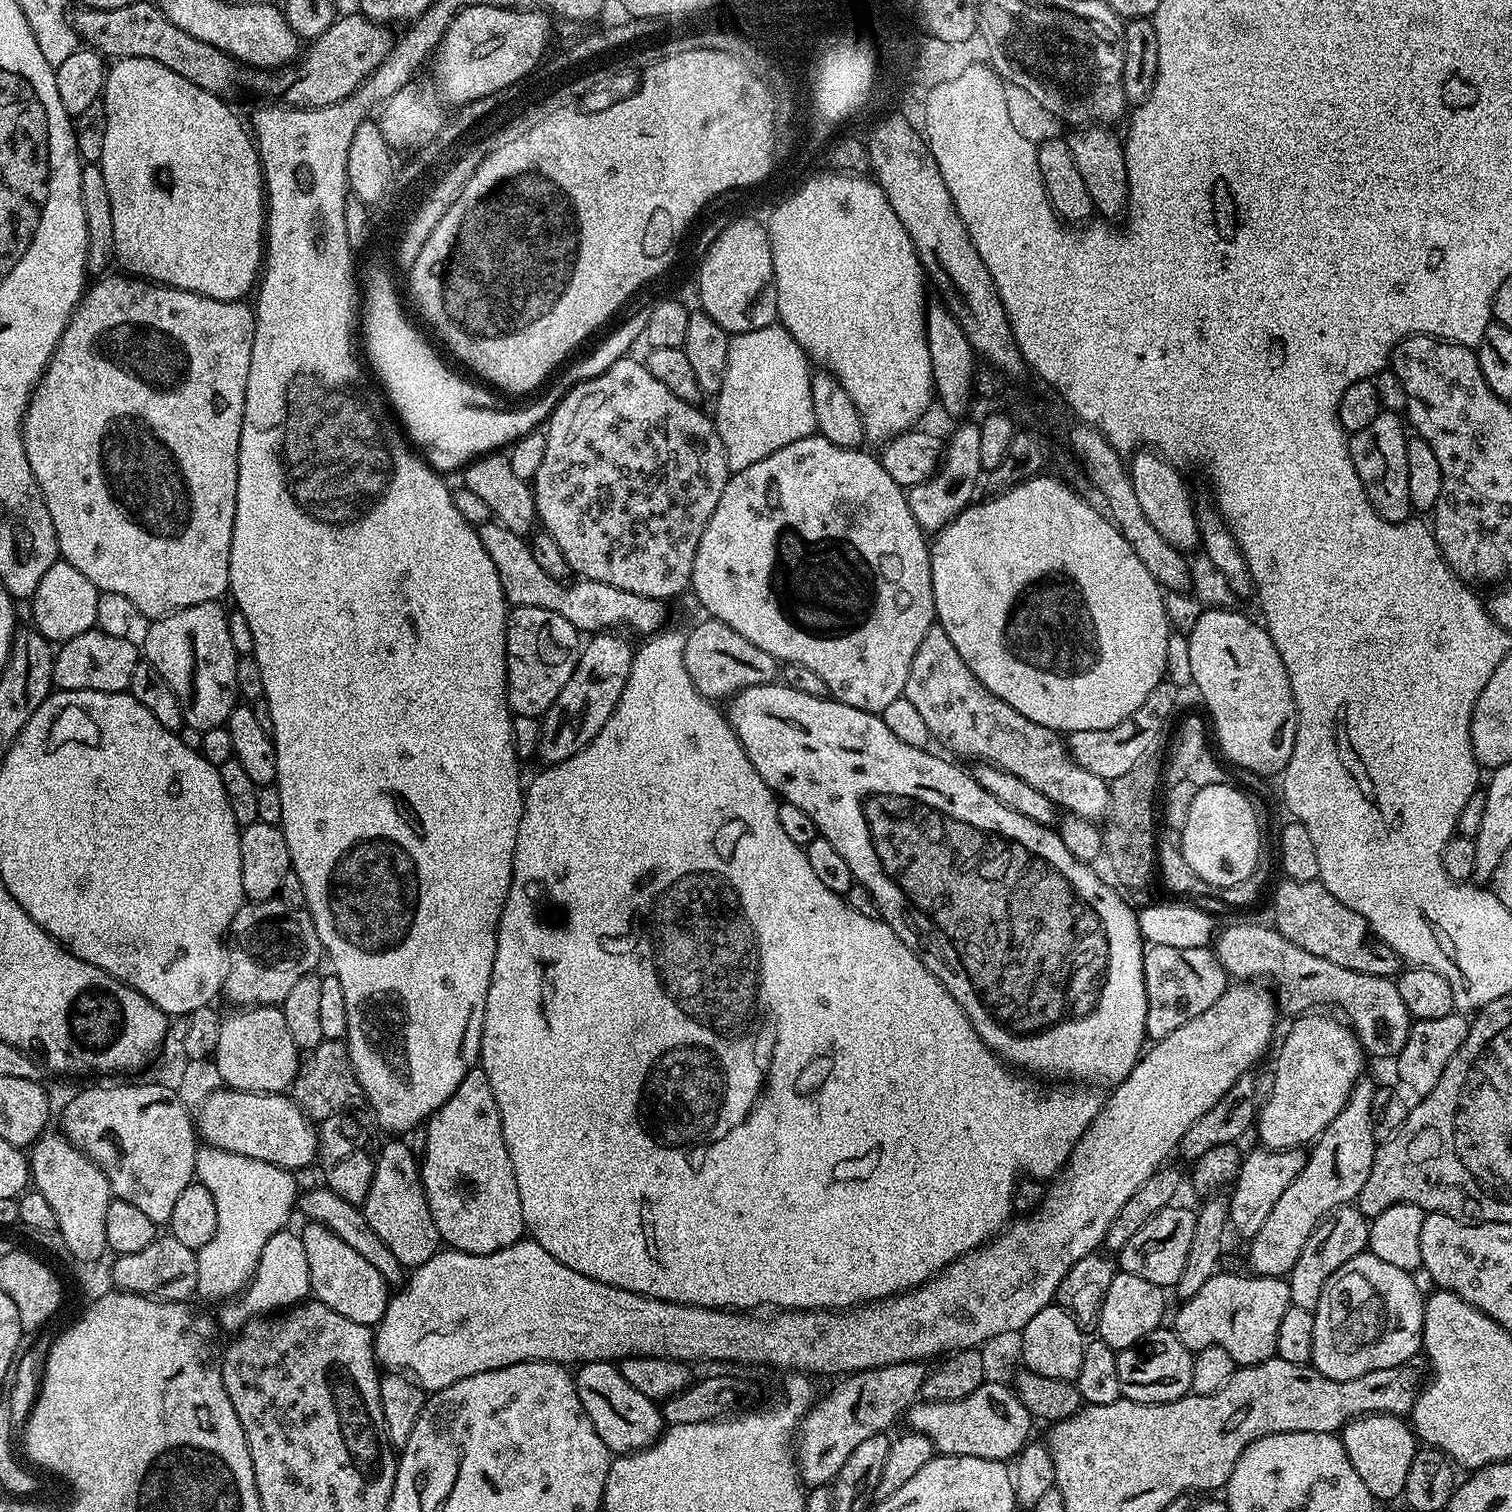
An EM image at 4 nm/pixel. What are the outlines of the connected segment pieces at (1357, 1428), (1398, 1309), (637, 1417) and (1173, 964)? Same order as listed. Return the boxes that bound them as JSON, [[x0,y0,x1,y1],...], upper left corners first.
[[1342,1416,1418,1501],[1311,1250,1425,1380],[574,1360,666,1454],[1144,944,1230,1042]]

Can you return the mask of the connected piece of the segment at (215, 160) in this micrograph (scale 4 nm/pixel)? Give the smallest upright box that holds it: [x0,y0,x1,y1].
[98,58,266,301]

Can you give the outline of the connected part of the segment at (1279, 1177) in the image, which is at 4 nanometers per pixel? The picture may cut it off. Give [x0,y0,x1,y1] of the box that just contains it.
[1228,1146,1306,1238]

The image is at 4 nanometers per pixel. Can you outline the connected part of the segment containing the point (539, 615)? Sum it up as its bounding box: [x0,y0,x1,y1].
[506,606,582,718]

